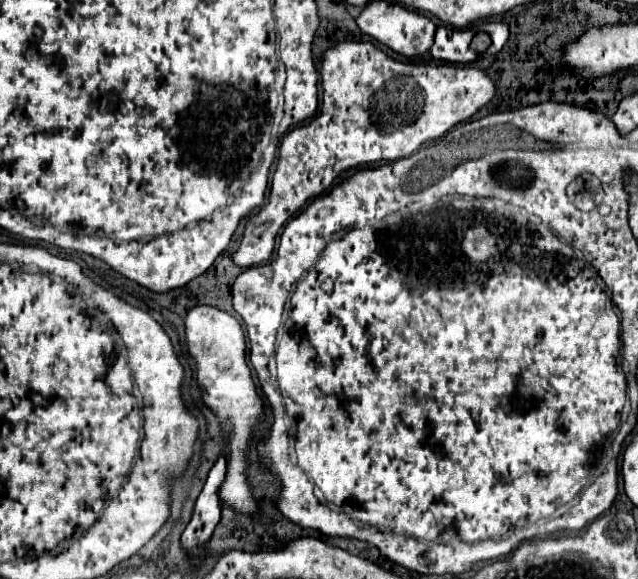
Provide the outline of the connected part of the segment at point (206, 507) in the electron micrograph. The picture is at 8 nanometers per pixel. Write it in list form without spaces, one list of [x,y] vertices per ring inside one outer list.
[[[219,455],[219,459],[213,465],[213,469],[209,471],[205,487],[197,499],[195,513],[181,535],[183,547],[191,553],[201,553],[197,547],[211,537],[215,525],[219,523],[221,503],[223,503],[219,497],[219,491],[225,481],[225,473],[227,473],[227,459],[225,459],[225,455]]]

